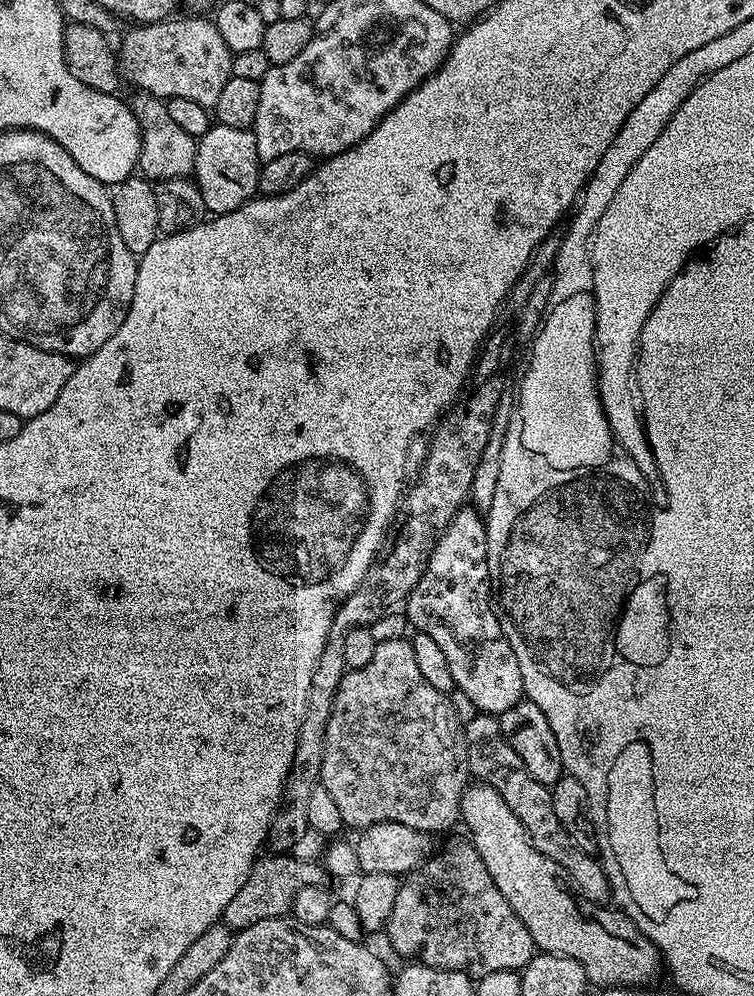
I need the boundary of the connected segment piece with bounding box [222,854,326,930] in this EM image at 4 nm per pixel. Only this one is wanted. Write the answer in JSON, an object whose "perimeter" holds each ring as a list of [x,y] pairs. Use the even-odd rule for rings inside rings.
{"perimeter":[[[264,854],[257,859],[250,870],[246,882],[234,898],[230,898],[230,906],[226,906],[222,917],[223,923],[233,930],[249,928],[254,922],[262,922],[266,918],[286,916],[291,913],[294,894],[302,890],[302,886],[324,884],[326,872],[312,860],[295,860],[292,854]]]}

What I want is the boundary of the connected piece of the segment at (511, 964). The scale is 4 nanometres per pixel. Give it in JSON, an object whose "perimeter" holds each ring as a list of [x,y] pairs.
{"perimeter":[[[465,839],[448,843],[442,852],[429,855],[419,867],[403,877],[388,919],[387,936],[391,946],[400,955],[408,956],[407,959],[440,971],[465,973],[473,980],[492,973],[522,970],[536,954],[533,938],[525,923],[494,885],[476,848]]]}

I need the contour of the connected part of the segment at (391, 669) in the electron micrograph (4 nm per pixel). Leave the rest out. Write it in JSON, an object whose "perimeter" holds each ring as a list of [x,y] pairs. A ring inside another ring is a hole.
{"perimeter":[[[408,638],[388,640],[377,643],[374,658],[366,662],[361,668],[350,668],[345,672],[342,682],[338,686],[338,694],[334,698],[334,706],[330,714],[330,722],[326,726],[326,742],[324,743],[324,757],[319,783],[334,798],[338,810],[342,813],[345,825],[350,829],[363,830],[380,822],[402,822],[402,826],[410,826],[419,832],[435,834],[452,828],[460,820],[460,803],[464,797],[465,788],[470,784],[468,771],[468,744],[464,741],[464,729],[459,722],[458,714],[452,705],[449,693],[434,690],[422,673],[418,670],[418,662],[414,658],[412,641]]]}

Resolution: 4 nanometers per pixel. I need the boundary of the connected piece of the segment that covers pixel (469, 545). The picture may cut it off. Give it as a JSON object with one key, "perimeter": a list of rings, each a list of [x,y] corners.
{"perimeter":[[[475,507],[459,508],[444,531],[437,535],[426,557],[420,581],[408,595],[407,608],[407,623],[416,632],[430,634],[430,638],[438,642],[446,662],[450,662],[450,674],[454,674],[456,688],[470,698],[477,713],[499,714],[525,699],[524,679],[518,658],[514,658],[514,650],[500,629],[492,603],[492,580],[488,576],[488,525]]]}

